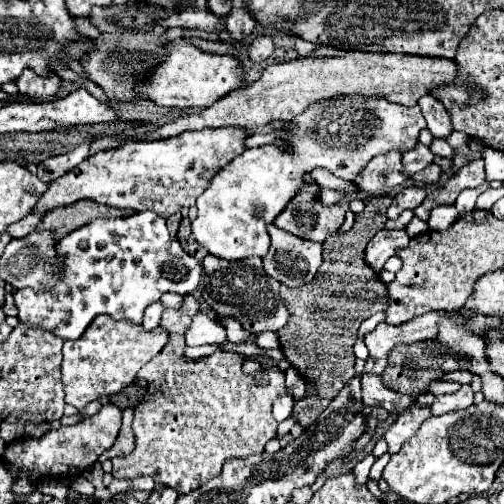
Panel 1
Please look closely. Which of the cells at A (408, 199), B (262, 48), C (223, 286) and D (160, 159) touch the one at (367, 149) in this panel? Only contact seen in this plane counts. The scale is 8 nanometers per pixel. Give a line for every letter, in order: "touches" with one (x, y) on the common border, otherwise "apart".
A: apart
B: apart
C: touches (234, 260)
D: touches (216, 174)

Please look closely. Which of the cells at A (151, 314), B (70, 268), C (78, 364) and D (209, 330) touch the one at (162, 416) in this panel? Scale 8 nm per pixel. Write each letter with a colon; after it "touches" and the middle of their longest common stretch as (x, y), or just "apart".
A: touches (161, 312)
B: touches (171, 292)
C: touches (158, 353)
D: touches (185, 330)

